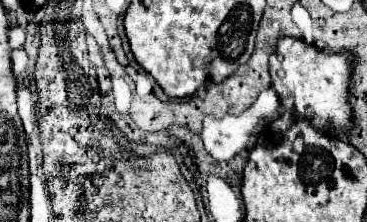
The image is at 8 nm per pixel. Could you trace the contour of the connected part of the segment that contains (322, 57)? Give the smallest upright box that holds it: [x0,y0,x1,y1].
[269,37,351,135]

